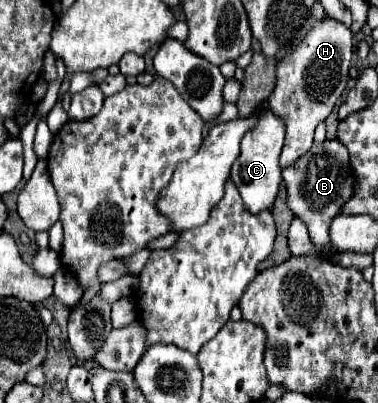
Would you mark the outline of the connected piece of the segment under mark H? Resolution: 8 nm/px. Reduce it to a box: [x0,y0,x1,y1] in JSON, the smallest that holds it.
[267,17,353,167]

